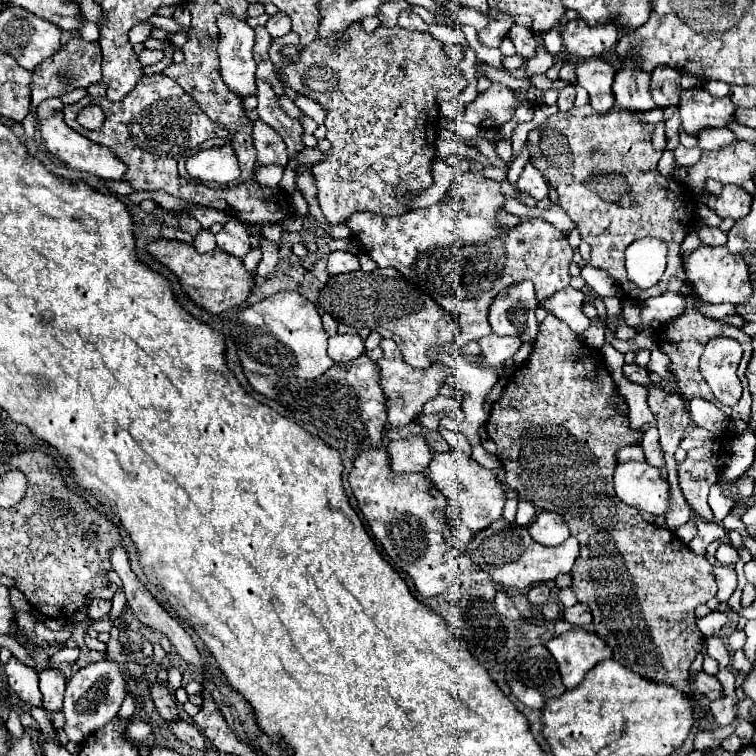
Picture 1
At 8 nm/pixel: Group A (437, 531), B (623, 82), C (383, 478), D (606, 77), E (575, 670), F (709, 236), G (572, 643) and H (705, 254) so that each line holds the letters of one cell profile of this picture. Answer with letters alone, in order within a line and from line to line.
A C
B
D
E G
F
H

